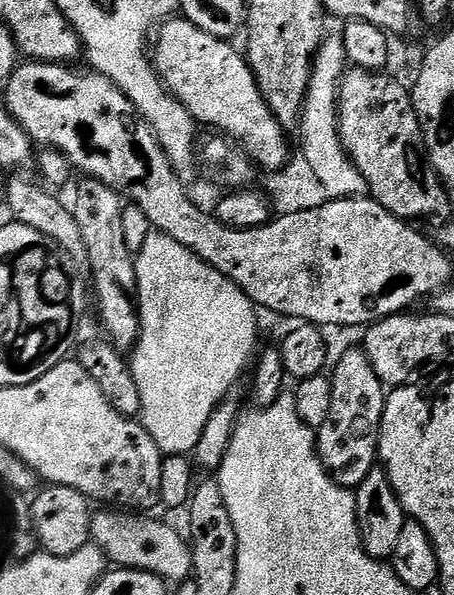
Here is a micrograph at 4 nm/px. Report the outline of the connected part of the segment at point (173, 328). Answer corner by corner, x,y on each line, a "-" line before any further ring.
156,229
150,230
143,249
135,252
137,261
137,310
141,313
141,337
137,341
136,347
131,352
131,366
136,385
139,387
139,394
142,398
142,409
139,422
144,427
146,433
153,438
155,445
161,450
162,456
174,453
193,453
196,452
197,442
203,433
203,425
207,425
207,417
217,408
226,395
238,386
237,378
246,371
254,362
257,347
257,314
258,308
237,288
223,273
219,273
211,265
204,263
191,249
179,245
171,237
167,237

